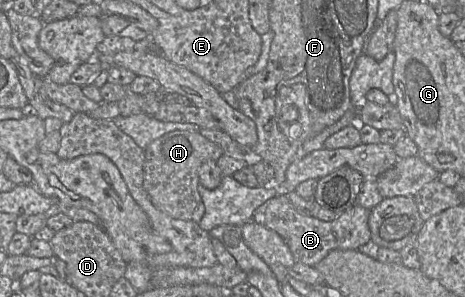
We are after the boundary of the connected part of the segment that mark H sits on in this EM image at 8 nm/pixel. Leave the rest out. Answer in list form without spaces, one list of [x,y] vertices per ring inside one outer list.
[[[172,131],[154,140],[144,154],[143,186],[153,205],[172,218],[199,223],[205,213],[198,191],[199,168],[205,161],[217,162],[222,148],[198,131]]]

